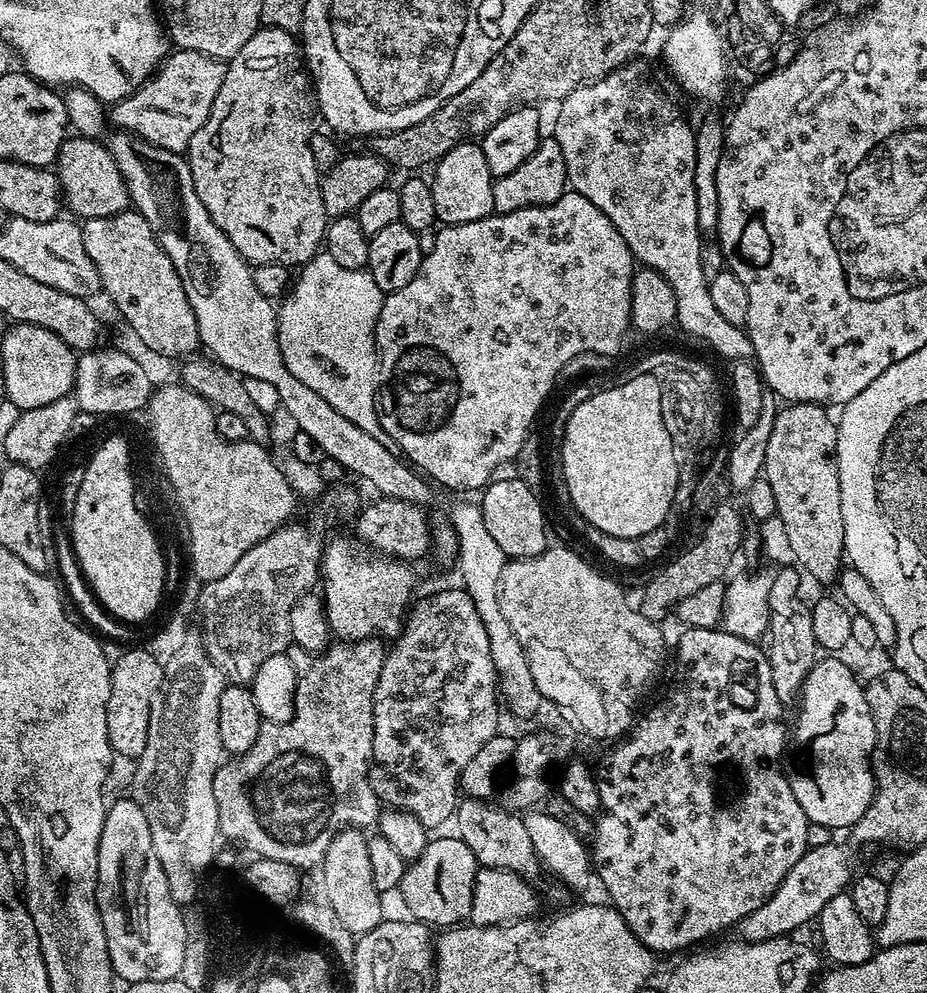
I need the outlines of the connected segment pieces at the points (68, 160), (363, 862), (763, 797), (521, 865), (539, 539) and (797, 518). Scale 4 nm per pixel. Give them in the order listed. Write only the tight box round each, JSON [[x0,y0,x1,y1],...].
[[54,134,130,220],[324,828,385,938],[590,626,810,954],[455,798,542,878],[478,478,549,557],[762,403,846,584]]

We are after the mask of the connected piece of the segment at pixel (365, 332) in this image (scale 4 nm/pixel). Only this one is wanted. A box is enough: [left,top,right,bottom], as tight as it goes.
[276,251,400,452]

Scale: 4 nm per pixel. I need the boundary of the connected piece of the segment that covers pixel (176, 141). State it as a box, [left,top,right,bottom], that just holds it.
[111,50,225,153]

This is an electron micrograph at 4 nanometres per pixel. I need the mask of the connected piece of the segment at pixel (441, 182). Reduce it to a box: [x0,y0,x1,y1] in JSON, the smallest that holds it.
[431,142,494,225]

